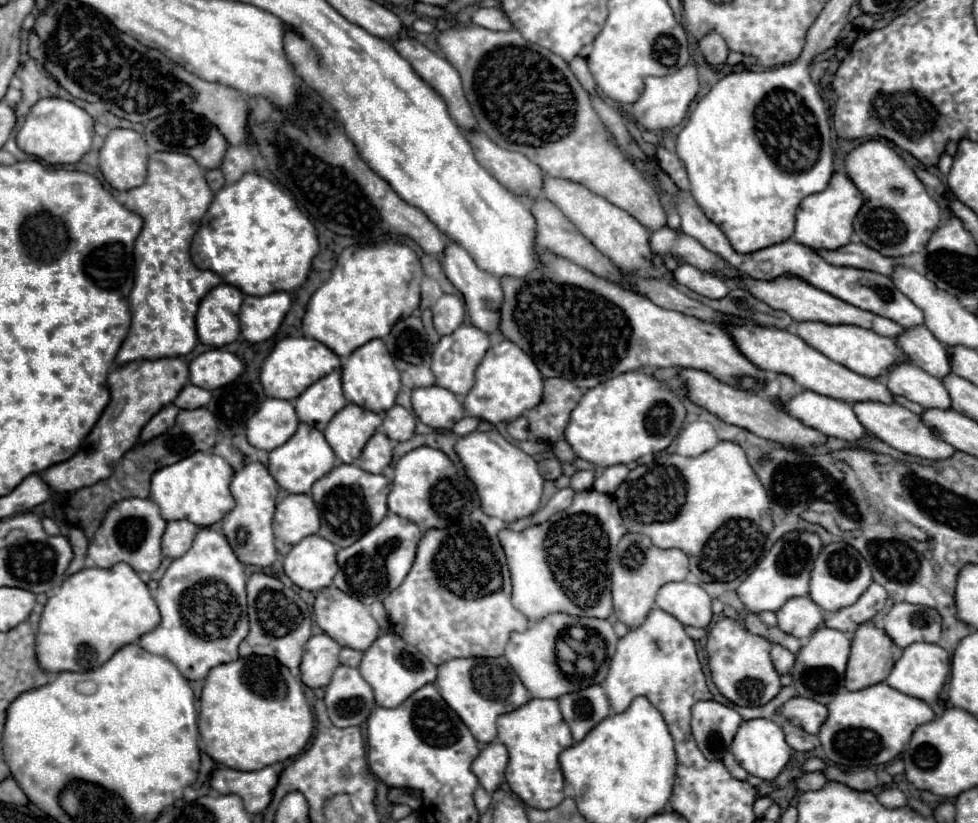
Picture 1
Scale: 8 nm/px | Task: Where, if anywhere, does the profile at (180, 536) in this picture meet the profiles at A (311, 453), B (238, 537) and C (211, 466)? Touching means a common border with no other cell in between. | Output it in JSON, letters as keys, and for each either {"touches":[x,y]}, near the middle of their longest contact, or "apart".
{"A":"apart","B":"apart","C":{"touches":[188,521]}}

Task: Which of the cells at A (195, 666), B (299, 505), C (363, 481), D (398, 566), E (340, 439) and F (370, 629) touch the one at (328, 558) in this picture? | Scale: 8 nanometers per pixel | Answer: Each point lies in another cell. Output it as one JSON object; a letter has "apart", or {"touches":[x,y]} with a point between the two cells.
{"A":"apart","B":{"touches":[305,537]},"C":{"touches":[328,541]},"D":{"touches":[336,559]},"E":"apart","F":{"touches":[322,588]}}

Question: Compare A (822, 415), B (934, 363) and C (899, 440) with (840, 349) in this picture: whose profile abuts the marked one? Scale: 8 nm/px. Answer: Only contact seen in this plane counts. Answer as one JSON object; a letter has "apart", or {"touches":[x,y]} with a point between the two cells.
{"A":"apart","B":{"touches":[902,349]},"C":"apart"}

